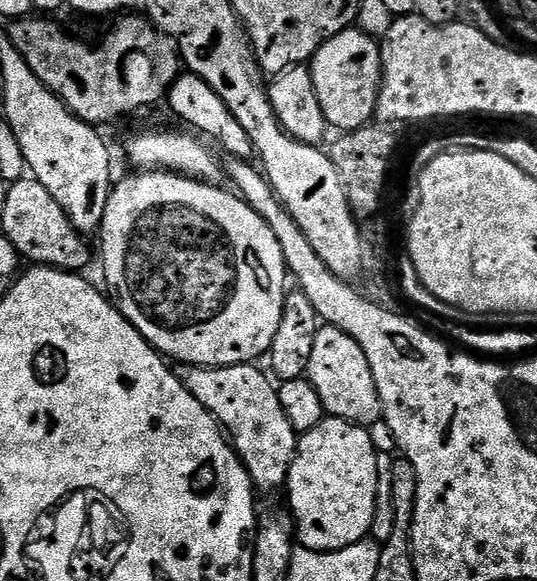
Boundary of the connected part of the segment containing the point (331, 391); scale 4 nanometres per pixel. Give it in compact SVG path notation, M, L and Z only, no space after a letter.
M321 325L314 336L306 377L310 384L314 384L314 392L318 392L318 400L322 400L327 417L341 418L365 428L382 418L374 372L370 372L370 360L366 360L366 352L358 348L358 340L354 340L354 336L346 336L342 328Z

